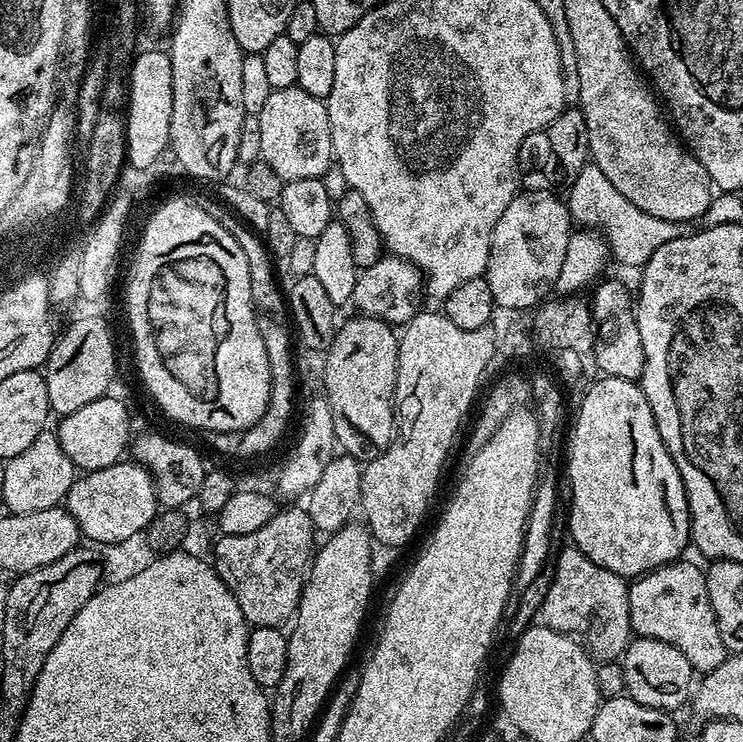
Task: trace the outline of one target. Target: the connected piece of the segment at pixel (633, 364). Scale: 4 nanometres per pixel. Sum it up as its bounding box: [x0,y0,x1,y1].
[590,280,646,381]

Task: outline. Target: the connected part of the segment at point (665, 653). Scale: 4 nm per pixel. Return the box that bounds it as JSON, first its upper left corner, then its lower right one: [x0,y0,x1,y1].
[622,636,694,710]

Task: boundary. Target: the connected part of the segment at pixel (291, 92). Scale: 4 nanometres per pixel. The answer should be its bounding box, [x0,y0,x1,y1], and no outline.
[258,88,334,182]

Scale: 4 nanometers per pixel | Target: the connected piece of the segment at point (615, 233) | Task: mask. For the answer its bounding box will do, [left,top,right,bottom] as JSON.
[566,162,694,268]

